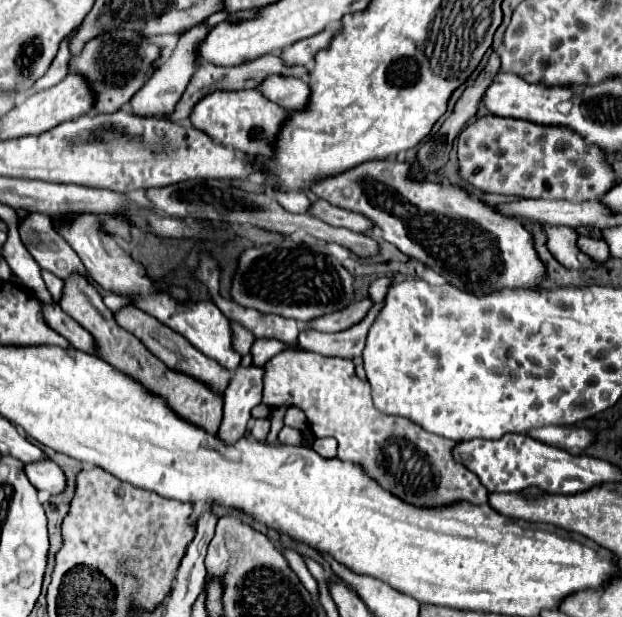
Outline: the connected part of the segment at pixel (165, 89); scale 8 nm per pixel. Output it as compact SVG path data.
M199 23L197 27L191 27L189 31L185 31L179 37L177 47L173 49L171 57L165 59L161 63L161 67L151 75L149 83L145 83L131 99L131 111L139 117L161 117L167 119L173 113L173 107L177 105L177 99L181 99L185 87L189 85L189 79L193 77L193 71L197 69L197 55L193 55L193 51L197 51L197 43L201 43L201 39L205 39L205 31L209 31L207 23Z

